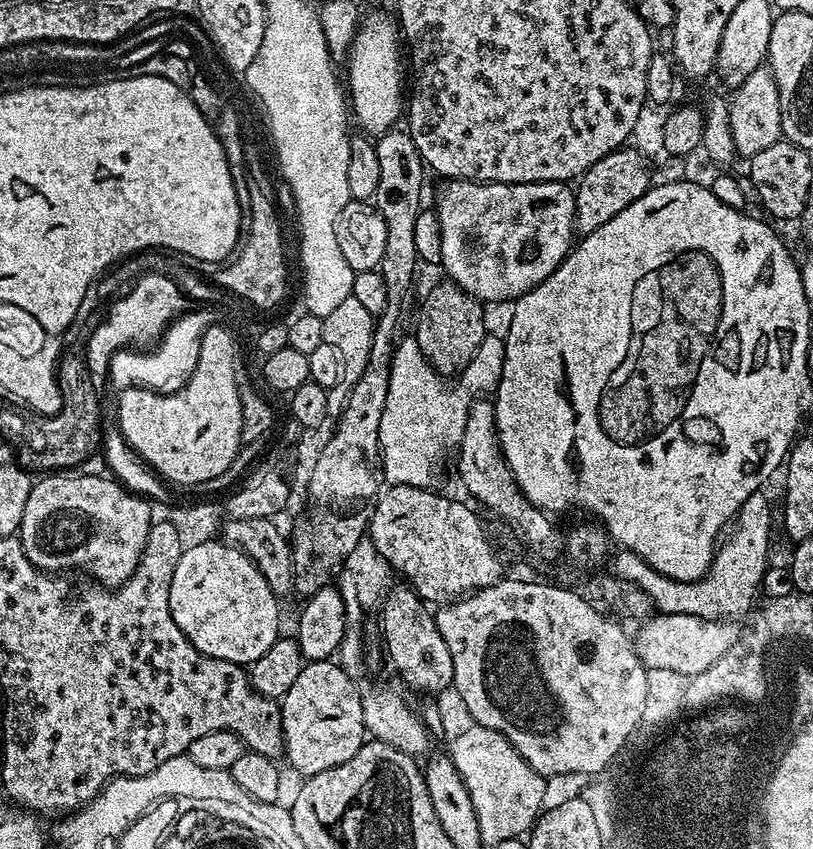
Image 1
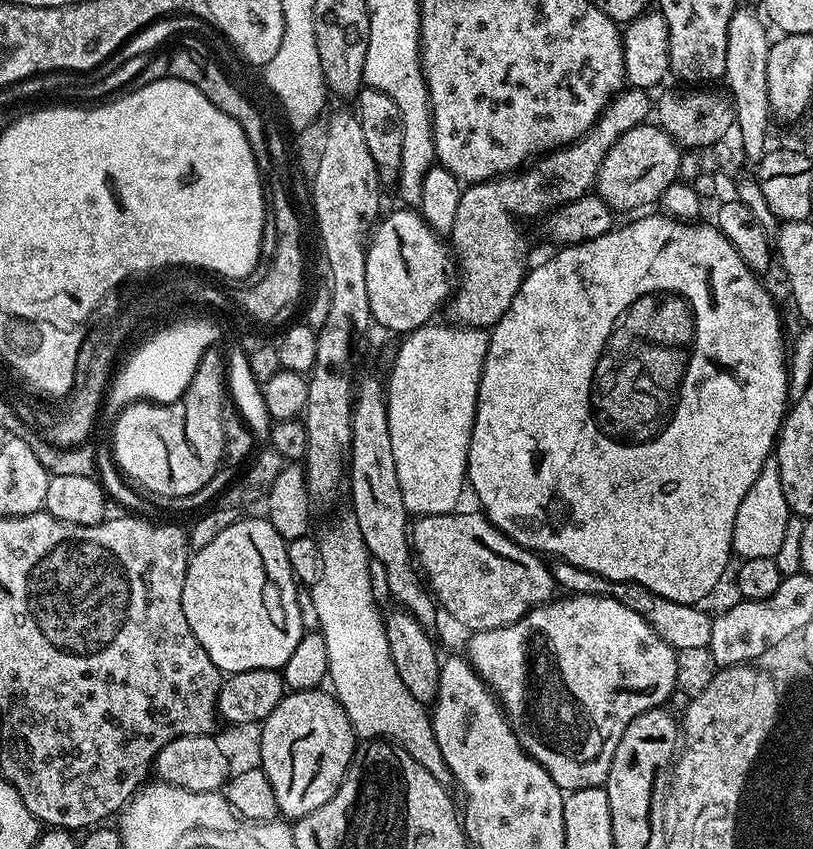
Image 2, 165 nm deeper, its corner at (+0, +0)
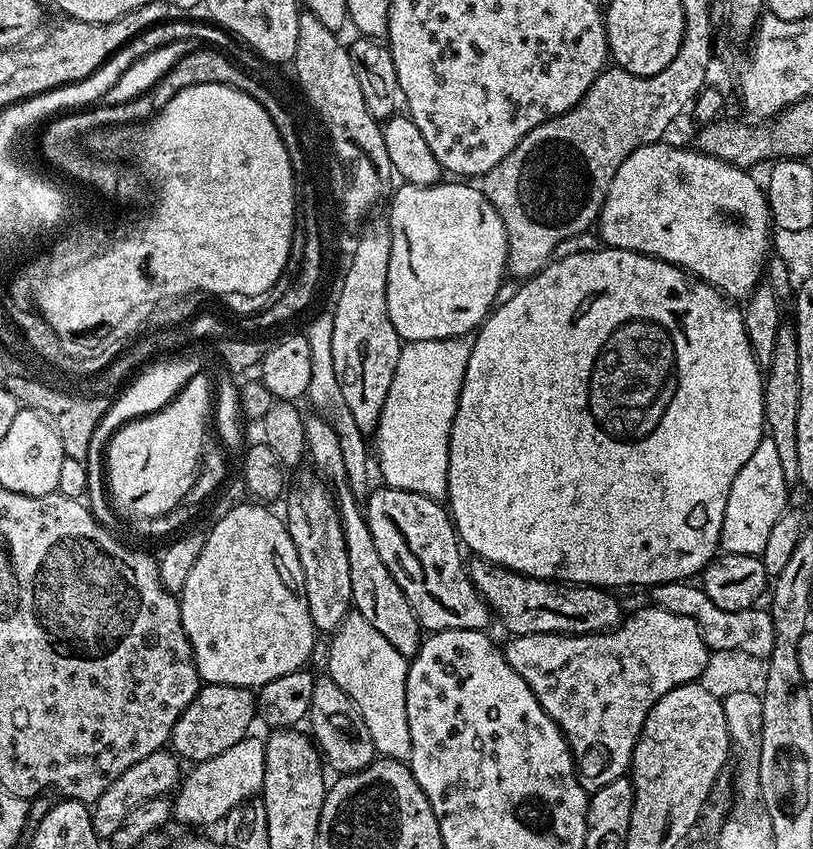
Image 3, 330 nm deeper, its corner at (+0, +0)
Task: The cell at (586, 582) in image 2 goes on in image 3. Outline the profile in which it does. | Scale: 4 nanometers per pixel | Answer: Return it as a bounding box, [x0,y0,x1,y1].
[651,580,776,659]

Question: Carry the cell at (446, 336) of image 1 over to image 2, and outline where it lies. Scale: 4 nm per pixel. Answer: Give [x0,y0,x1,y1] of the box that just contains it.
[446,90,653,330]

